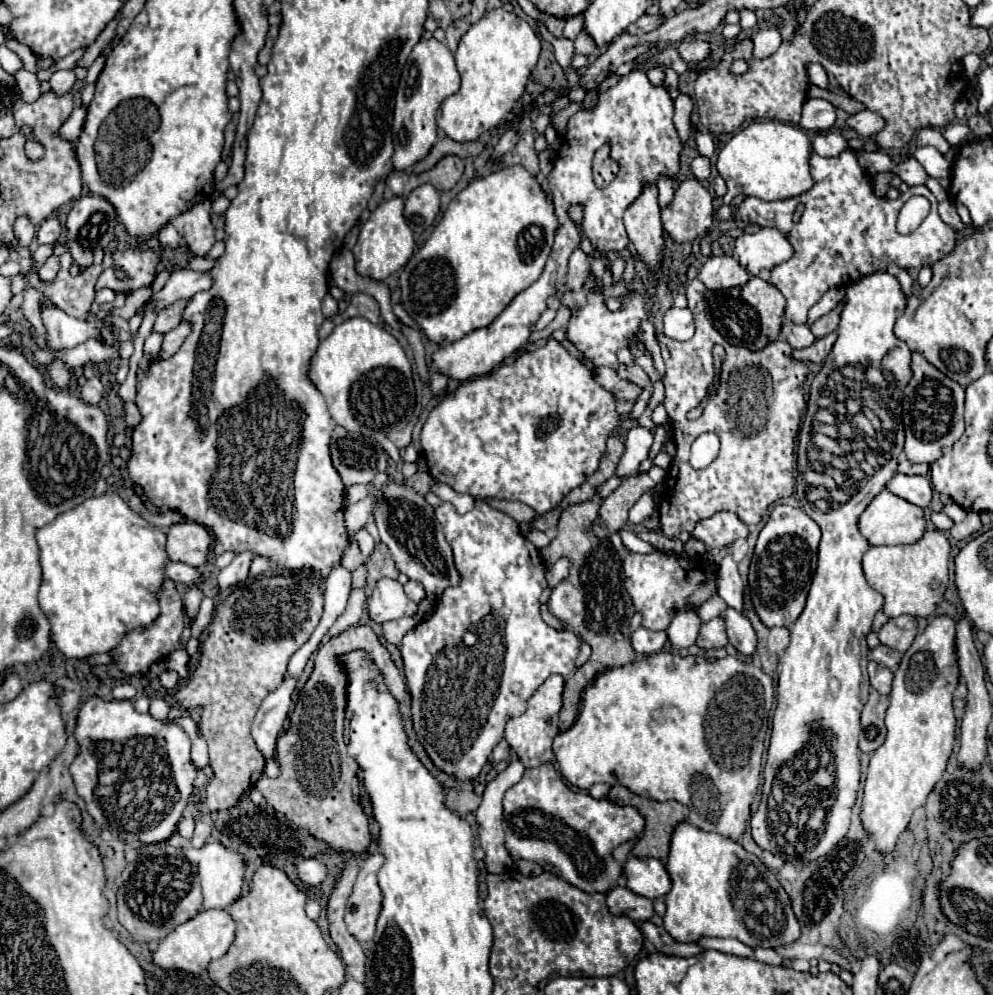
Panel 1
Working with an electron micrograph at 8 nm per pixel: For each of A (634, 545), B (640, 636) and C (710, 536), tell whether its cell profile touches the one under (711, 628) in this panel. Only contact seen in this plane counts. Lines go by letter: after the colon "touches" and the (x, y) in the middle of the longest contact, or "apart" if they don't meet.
A: apart
B: apart
C: apart

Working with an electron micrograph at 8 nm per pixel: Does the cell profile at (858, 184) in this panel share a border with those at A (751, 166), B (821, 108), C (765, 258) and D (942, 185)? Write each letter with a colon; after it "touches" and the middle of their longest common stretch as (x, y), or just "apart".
A: touches (787, 197)
B: apart
C: touches (785, 239)
D: touches (932, 193)

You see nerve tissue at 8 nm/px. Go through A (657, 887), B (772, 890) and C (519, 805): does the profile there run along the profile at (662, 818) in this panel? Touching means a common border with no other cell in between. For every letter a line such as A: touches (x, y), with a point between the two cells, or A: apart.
A: touches (650, 856)
B: touches (670, 837)
C: touches (642, 816)

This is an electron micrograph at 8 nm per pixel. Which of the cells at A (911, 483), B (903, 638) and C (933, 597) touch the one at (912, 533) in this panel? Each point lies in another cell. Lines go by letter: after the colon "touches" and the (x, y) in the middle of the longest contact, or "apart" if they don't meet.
A: touches (904, 499)
B: apart
C: touches (900, 543)

